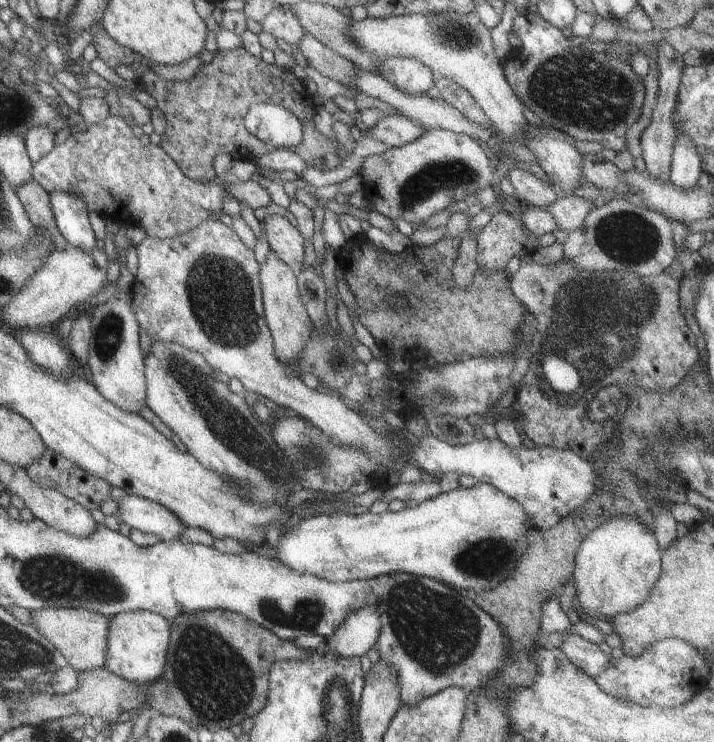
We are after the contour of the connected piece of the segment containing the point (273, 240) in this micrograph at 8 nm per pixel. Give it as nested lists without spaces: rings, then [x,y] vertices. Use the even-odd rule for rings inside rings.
[[[266,215],[264,220],[266,240],[272,252],[287,264],[296,275],[301,273],[304,260],[304,238],[286,217]]]

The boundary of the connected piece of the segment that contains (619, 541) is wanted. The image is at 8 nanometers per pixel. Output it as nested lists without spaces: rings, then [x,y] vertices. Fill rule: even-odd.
[[[616,516],[594,528],[577,550],[571,576],[575,598],[582,612],[591,620],[608,621],[612,616],[630,612],[652,592],[661,573],[663,550],[654,533],[640,518]]]

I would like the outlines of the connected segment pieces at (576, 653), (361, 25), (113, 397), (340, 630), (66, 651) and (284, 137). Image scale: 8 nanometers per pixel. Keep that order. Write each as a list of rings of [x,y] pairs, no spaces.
[[[566,633],[563,636],[561,649],[574,666],[592,678],[600,676],[600,672],[604,672],[610,664],[610,655],[600,650],[596,643],[583,639],[580,635]]]
[[[476,11],[470,12],[434,12],[434,14],[402,14],[402,16],[392,16],[390,18],[370,18],[361,21],[350,19],[350,26],[346,34],[356,40],[356,44],[368,52],[370,56],[378,58],[388,57],[408,57],[422,62],[433,70],[435,75],[449,78],[452,82],[464,88],[468,94],[478,103],[484,114],[491,120],[495,132],[499,137],[508,141],[515,138],[520,142],[524,138],[524,130],[530,126],[523,113],[523,104],[514,94],[511,84],[504,78],[504,67],[500,65],[499,59],[494,55],[494,44],[490,31],[482,21]]]
[[[112,297],[92,311],[86,376],[102,396],[118,408],[141,414],[146,405],[146,374],[140,349],[140,327],[129,302]]]
[[[364,606],[352,612],[329,636],[326,648],[342,658],[362,656],[375,646],[382,632],[382,620],[374,606]]]
[[[50,607],[36,610],[30,614],[32,626],[40,632],[56,650],[59,650],[67,664],[79,673],[84,670],[96,670],[104,666],[106,660],[106,636],[108,636],[109,617],[85,608]]]
[[[252,104],[246,113],[246,130],[274,148],[293,149],[303,140],[303,125],[299,117],[281,104]]]

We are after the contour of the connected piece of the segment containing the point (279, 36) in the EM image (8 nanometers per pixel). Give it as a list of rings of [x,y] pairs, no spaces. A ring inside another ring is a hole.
[[[276,5],[259,23],[262,31],[272,34],[286,48],[293,48],[304,38],[304,30],[290,5]]]

